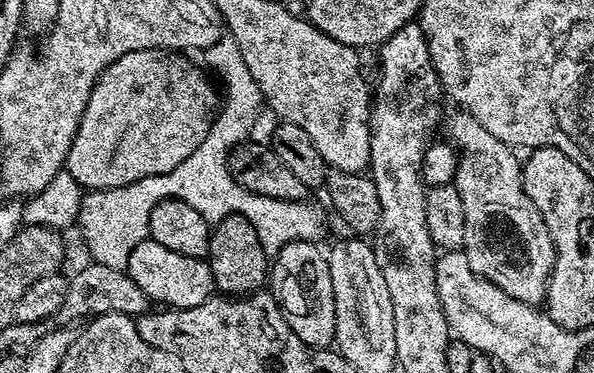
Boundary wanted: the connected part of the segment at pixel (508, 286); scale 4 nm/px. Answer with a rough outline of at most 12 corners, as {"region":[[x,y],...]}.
{"region":[[465,110],[458,153],[462,248],[480,278],[541,305],[548,226],[515,149]]}

